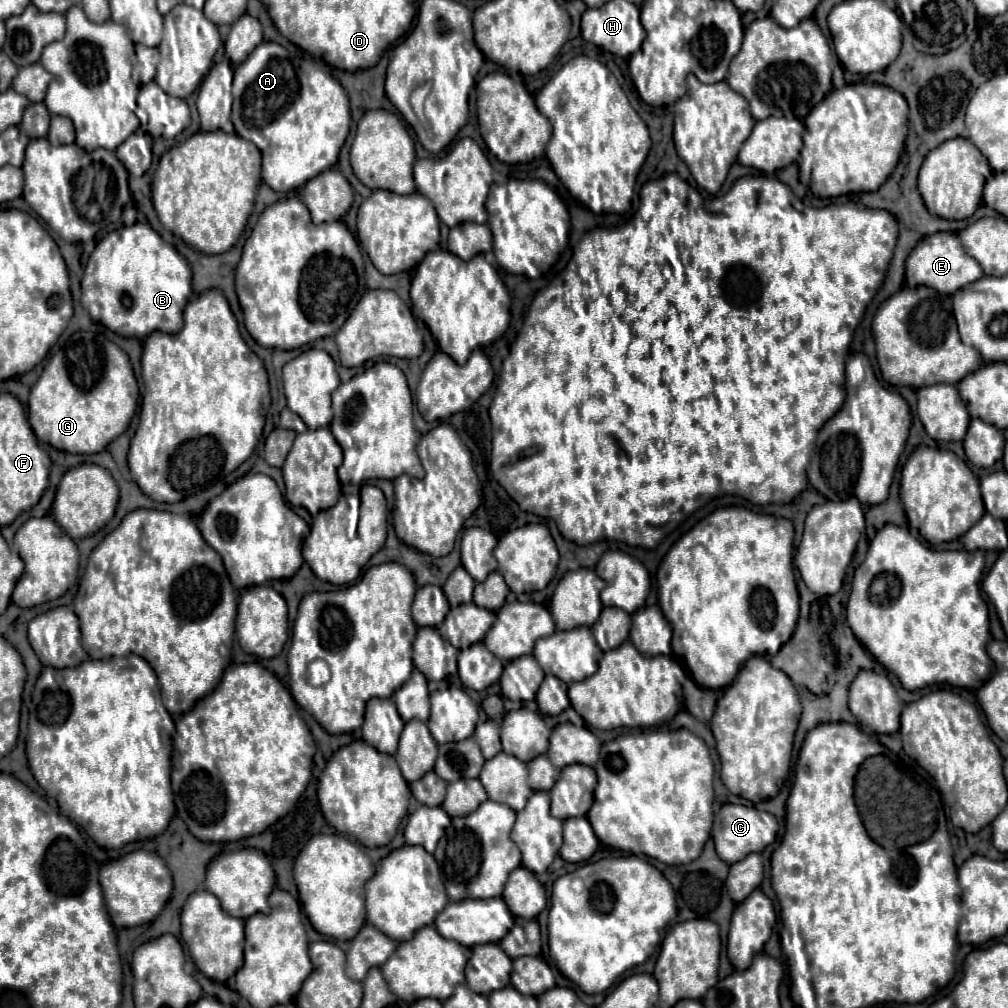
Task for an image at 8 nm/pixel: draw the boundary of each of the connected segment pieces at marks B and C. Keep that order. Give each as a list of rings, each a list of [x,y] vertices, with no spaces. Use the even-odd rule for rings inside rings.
[[[134,223],[100,239],[82,275],[82,307],[110,331],[144,339],[152,331],[178,333],[182,311],[192,295],[188,261],[150,225]],[[94,275],[94,277],[92,277]]]
[[[724,805],[715,814],[712,827],[712,840],[716,853],[722,861],[732,865],[734,861],[740,861],[748,853],[760,853],[764,847],[768,847],[775,841],[779,825],[776,818],[764,811],[756,809],[752,805]]]

